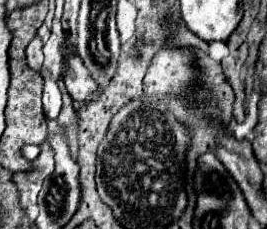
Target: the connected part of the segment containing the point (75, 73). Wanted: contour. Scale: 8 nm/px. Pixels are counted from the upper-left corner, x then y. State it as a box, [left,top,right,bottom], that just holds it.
[64,56,102,104]

